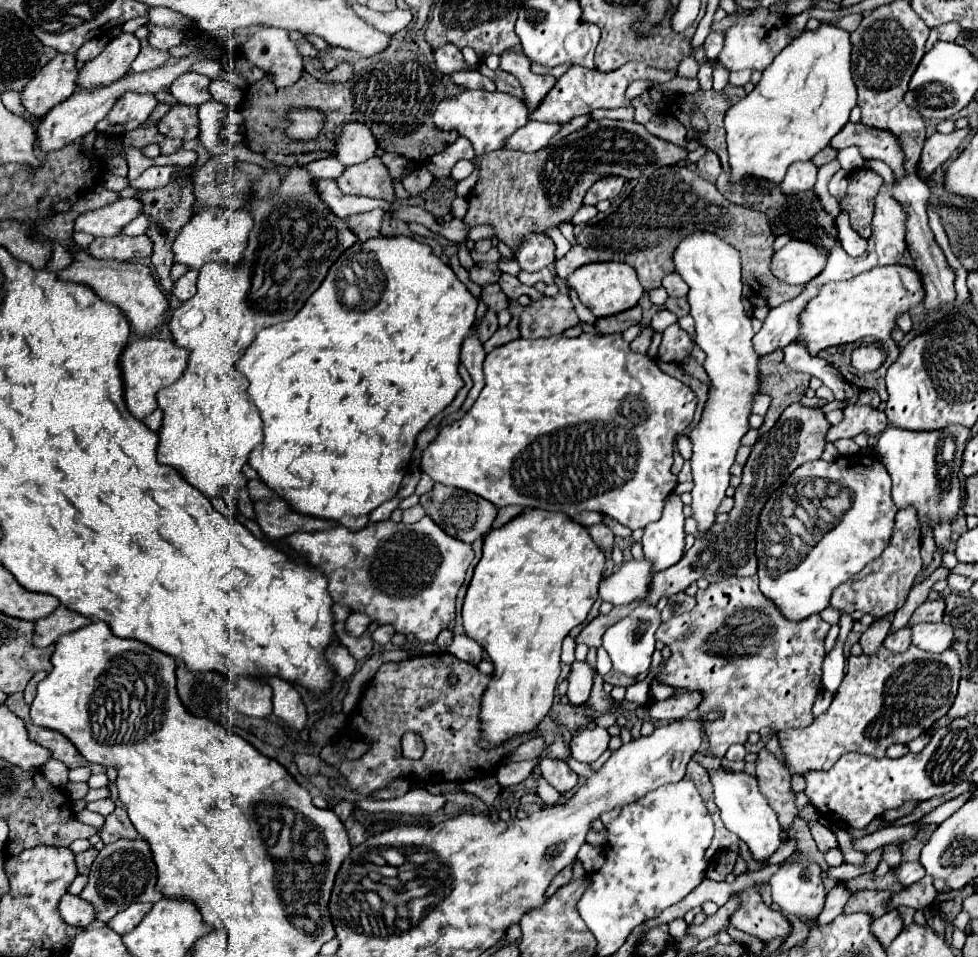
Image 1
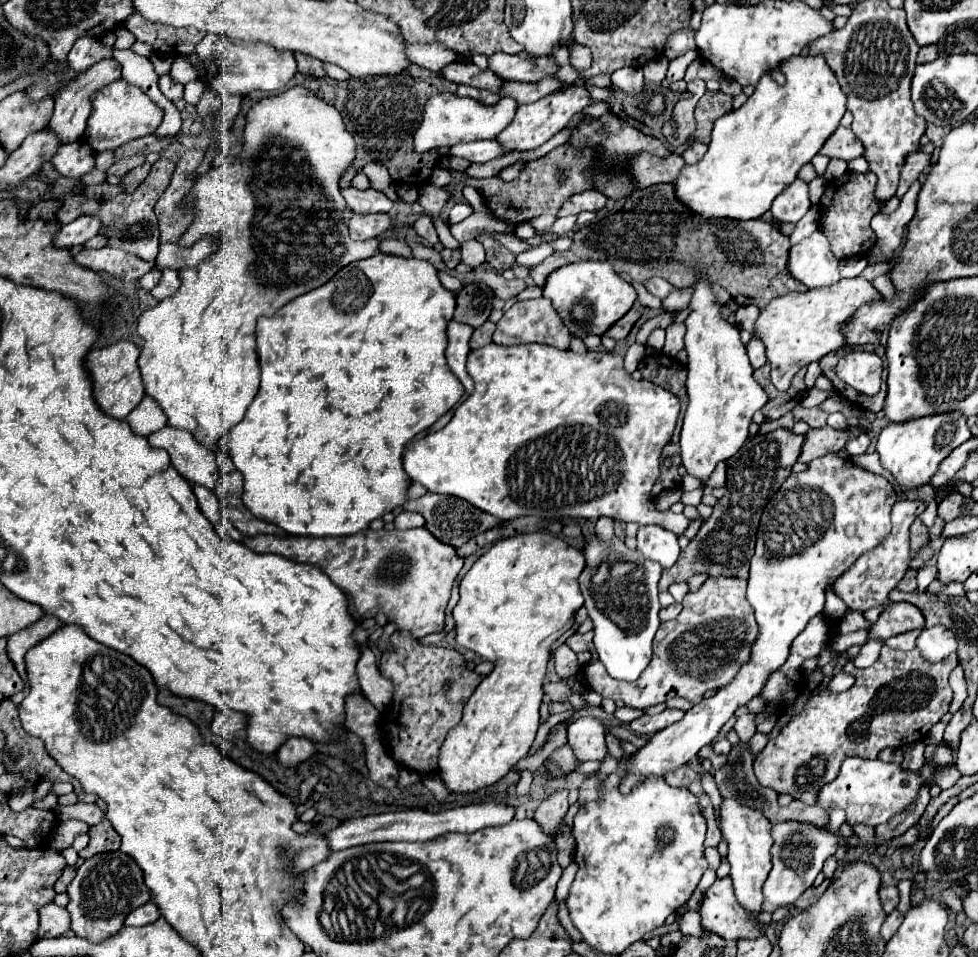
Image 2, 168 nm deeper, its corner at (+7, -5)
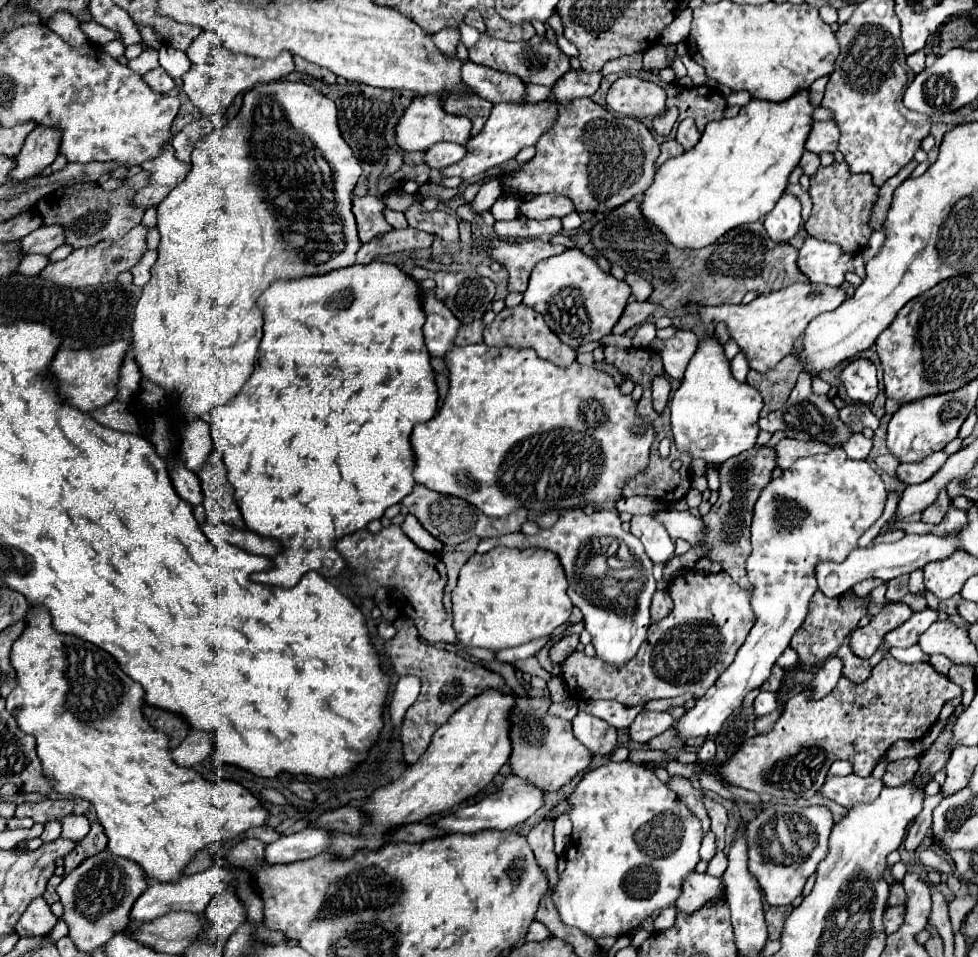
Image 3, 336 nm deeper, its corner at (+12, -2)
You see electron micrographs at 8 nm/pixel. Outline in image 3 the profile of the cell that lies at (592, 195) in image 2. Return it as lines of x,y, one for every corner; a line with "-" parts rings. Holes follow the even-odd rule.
540,194
530,200
520,202
520,214
530,220
546,220
546,218
564,218
572,212
572,202
560,194

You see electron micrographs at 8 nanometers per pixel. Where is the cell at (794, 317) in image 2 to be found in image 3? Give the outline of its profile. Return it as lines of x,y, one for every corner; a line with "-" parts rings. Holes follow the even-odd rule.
792,284
780,292
770,292
758,296
750,304
738,306
710,306
698,308
696,314
702,324
724,322
728,326
730,338
740,346
740,352
746,354
750,368
756,372
772,370
784,356
794,350
796,338
800,338
806,326
820,316
822,312
836,310
846,300
842,288
832,288
826,284

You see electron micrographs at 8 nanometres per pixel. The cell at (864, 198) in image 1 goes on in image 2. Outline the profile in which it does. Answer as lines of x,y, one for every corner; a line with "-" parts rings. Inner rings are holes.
847,171
843,177
827,183
827,189
821,197
821,229
829,239
831,251
837,255
837,259
845,259
853,255
865,257
869,255
869,249
873,249
877,237
869,223
873,215
879,213
879,205
873,199
875,185
877,185
877,177
871,171
865,175

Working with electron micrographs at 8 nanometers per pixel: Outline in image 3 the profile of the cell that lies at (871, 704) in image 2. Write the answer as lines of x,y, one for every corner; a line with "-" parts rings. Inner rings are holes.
886,654
886,658
872,668
870,678
862,684
852,684
850,680
840,678
836,688
818,702
808,700
804,692
790,696
782,716
770,732
744,740
740,750
736,750
724,764
706,766
704,770
728,786
740,786
756,794
770,794
772,798
780,800
810,800
824,784
824,778
834,760
850,760
856,774
868,776
878,756
882,756
898,740
922,738
938,720
942,706
958,696
962,696
962,688
950,682
946,676
938,674
930,662
904,664

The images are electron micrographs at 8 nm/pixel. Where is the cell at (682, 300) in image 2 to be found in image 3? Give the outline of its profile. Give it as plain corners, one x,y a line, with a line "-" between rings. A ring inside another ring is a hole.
630,302
620,318
620,322
614,326
614,334
624,334
626,330
642,324
658,306
652,306
652,302

